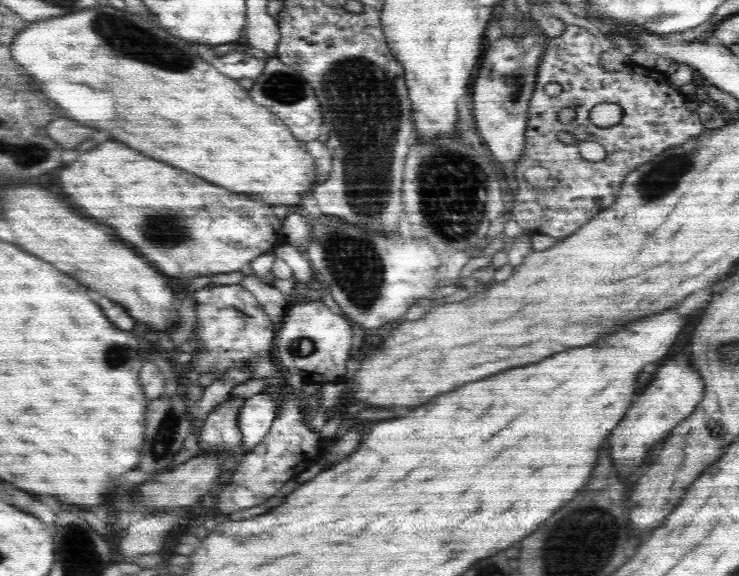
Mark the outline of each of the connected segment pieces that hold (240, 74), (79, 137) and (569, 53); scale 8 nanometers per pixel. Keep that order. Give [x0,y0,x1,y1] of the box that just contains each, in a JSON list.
[[195,44,265,79],[46,117,96,150],[509,25,706,239]]

